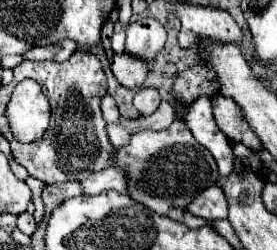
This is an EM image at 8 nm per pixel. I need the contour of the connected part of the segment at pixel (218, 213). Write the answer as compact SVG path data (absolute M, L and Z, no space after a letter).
M215 184L209 190L203 190L191 204L189 204L189 212L193 216L205 218L207 222L213 220L223 220L227 218L227 200L223 190Z

